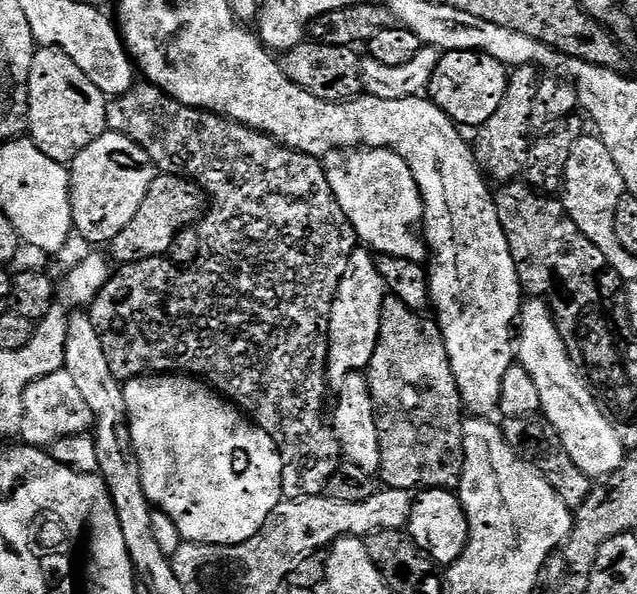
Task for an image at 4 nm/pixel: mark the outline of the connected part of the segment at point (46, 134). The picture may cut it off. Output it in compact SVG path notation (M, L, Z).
M42 46L34 53L29 73L27 134L39 148L39 152L43 152L43 156L62 164L72 163L73 158L79 156L83 148L87 148L87 144L91 144L100 134L106 133L108 107L107 95L95 88L91 80L87 80L87 76L81 71L79 64L71 60L71 56L67 56L56 46Z

